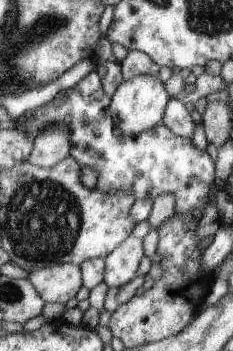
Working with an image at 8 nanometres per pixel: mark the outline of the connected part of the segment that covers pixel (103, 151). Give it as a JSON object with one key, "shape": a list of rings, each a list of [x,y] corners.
{"shape":[[[91,71],[64,93],[67,95],[65,103],[61,103],[56,109],[51,103],[41,106],[47,109],[41,113],[38,112],[26,123],[19,124],[17,129],[26,131],[29,135],[36,135],[45,126],[65,126],[66,130],[70,131],[68,155],[74,158],[80,167],[92,167],[97,171],[98,179],[94,187],[99,191],[110,194],[121,190],[131,192],[136,199],[151,198],[152,200],[155,196],[164,193],[173,194],[174,214],[193,216],[195,219],[201,217],[203,208],[209,200],[207,195],[217,188],[213,184],[213,159],[205,151],[199,151],[192,146],[190,139],[176,136],[168,127],[160,123],[139,135],[121,134],[108,110],[110,97],[102,90],[99,76],[95,71]]]}

